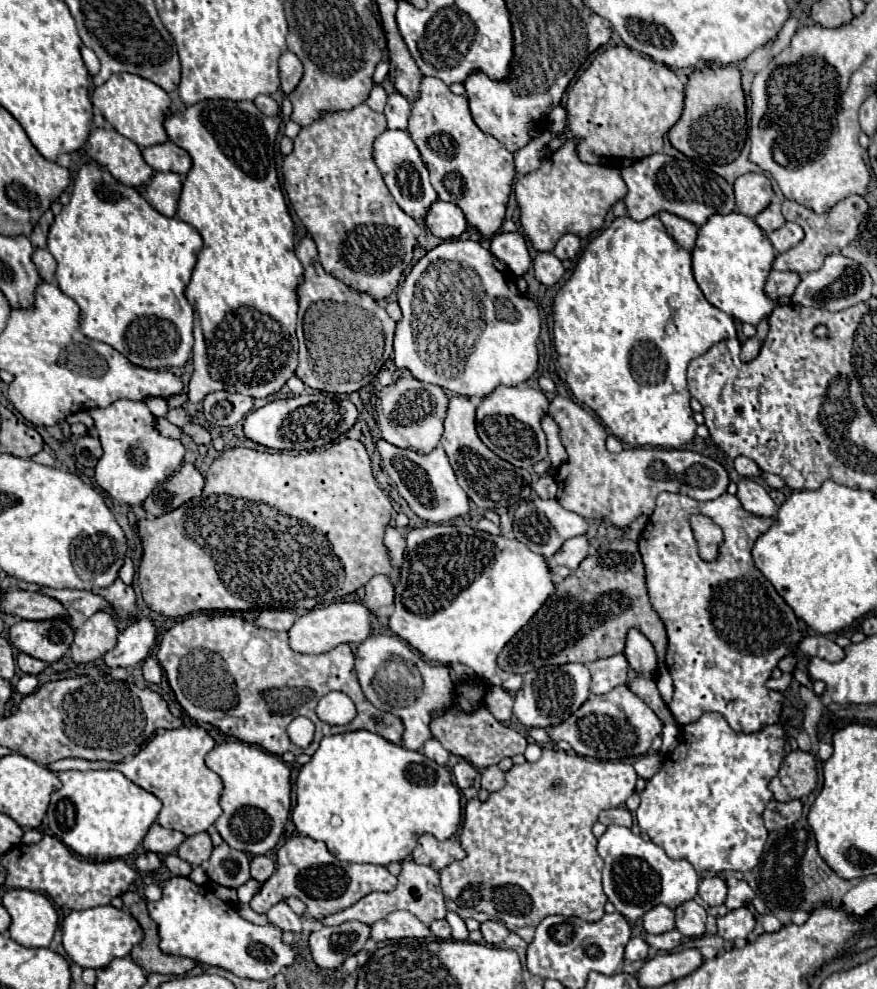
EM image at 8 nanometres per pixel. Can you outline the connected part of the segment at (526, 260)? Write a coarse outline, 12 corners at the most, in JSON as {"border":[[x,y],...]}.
{"border":[[500,232],[490,252],[512,274],[530,266],[526,240],[520,232]]}

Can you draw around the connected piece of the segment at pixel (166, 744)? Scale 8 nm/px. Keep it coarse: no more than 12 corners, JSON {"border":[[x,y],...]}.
{"border":[[202,726],[156,734],[120,764],[62,758],[52,772],[116,768],[162,800],[158,822],[186,836],[222,814],[222,778]]}

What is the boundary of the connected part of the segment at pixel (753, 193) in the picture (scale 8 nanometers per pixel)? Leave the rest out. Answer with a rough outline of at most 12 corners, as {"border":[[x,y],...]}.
{"border":[[764,174],[734,182],[738,212],[760,214],[772,202]]}

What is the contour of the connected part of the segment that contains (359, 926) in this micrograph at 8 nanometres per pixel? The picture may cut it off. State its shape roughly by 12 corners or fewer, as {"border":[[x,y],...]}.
{"border":[[364,922],[324,926],[310,934],[320,968],[338,968],[370,936]]}

